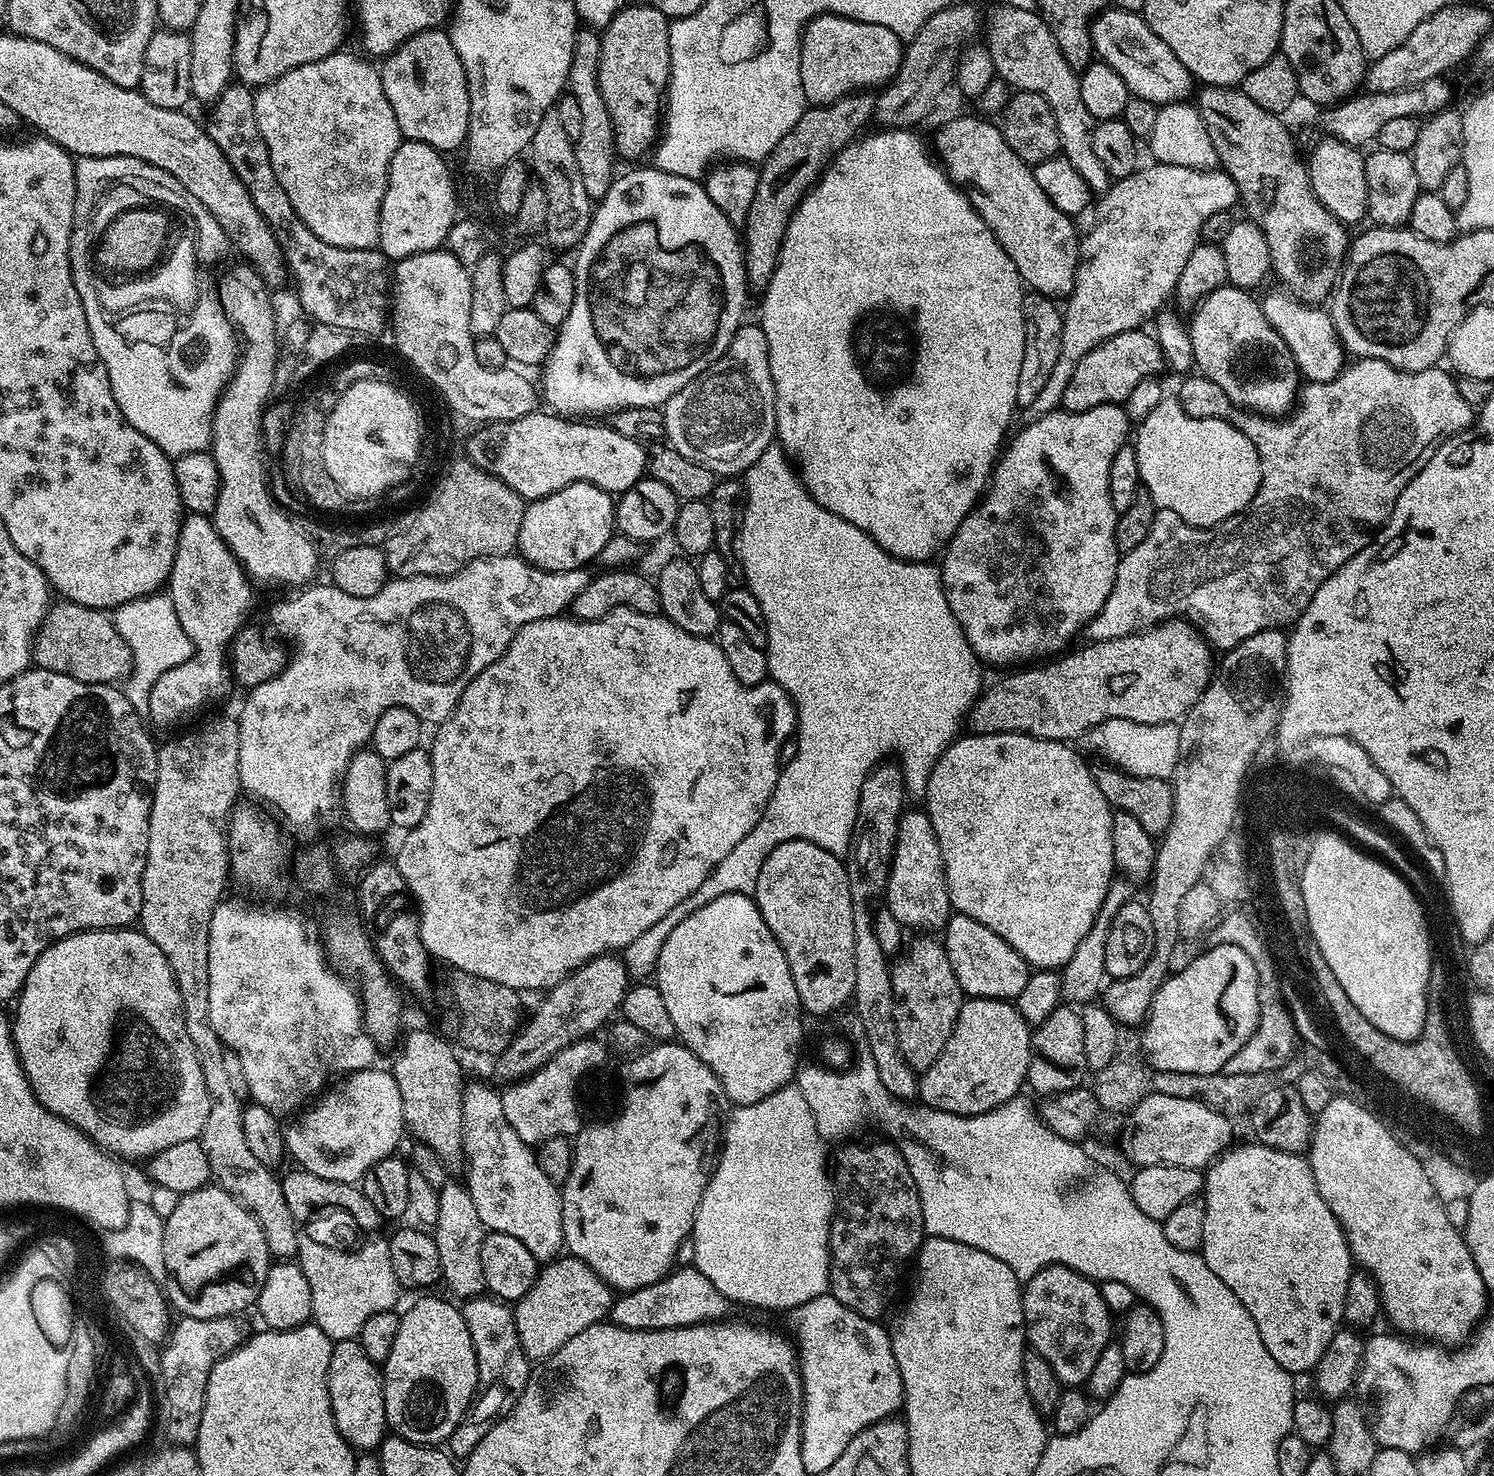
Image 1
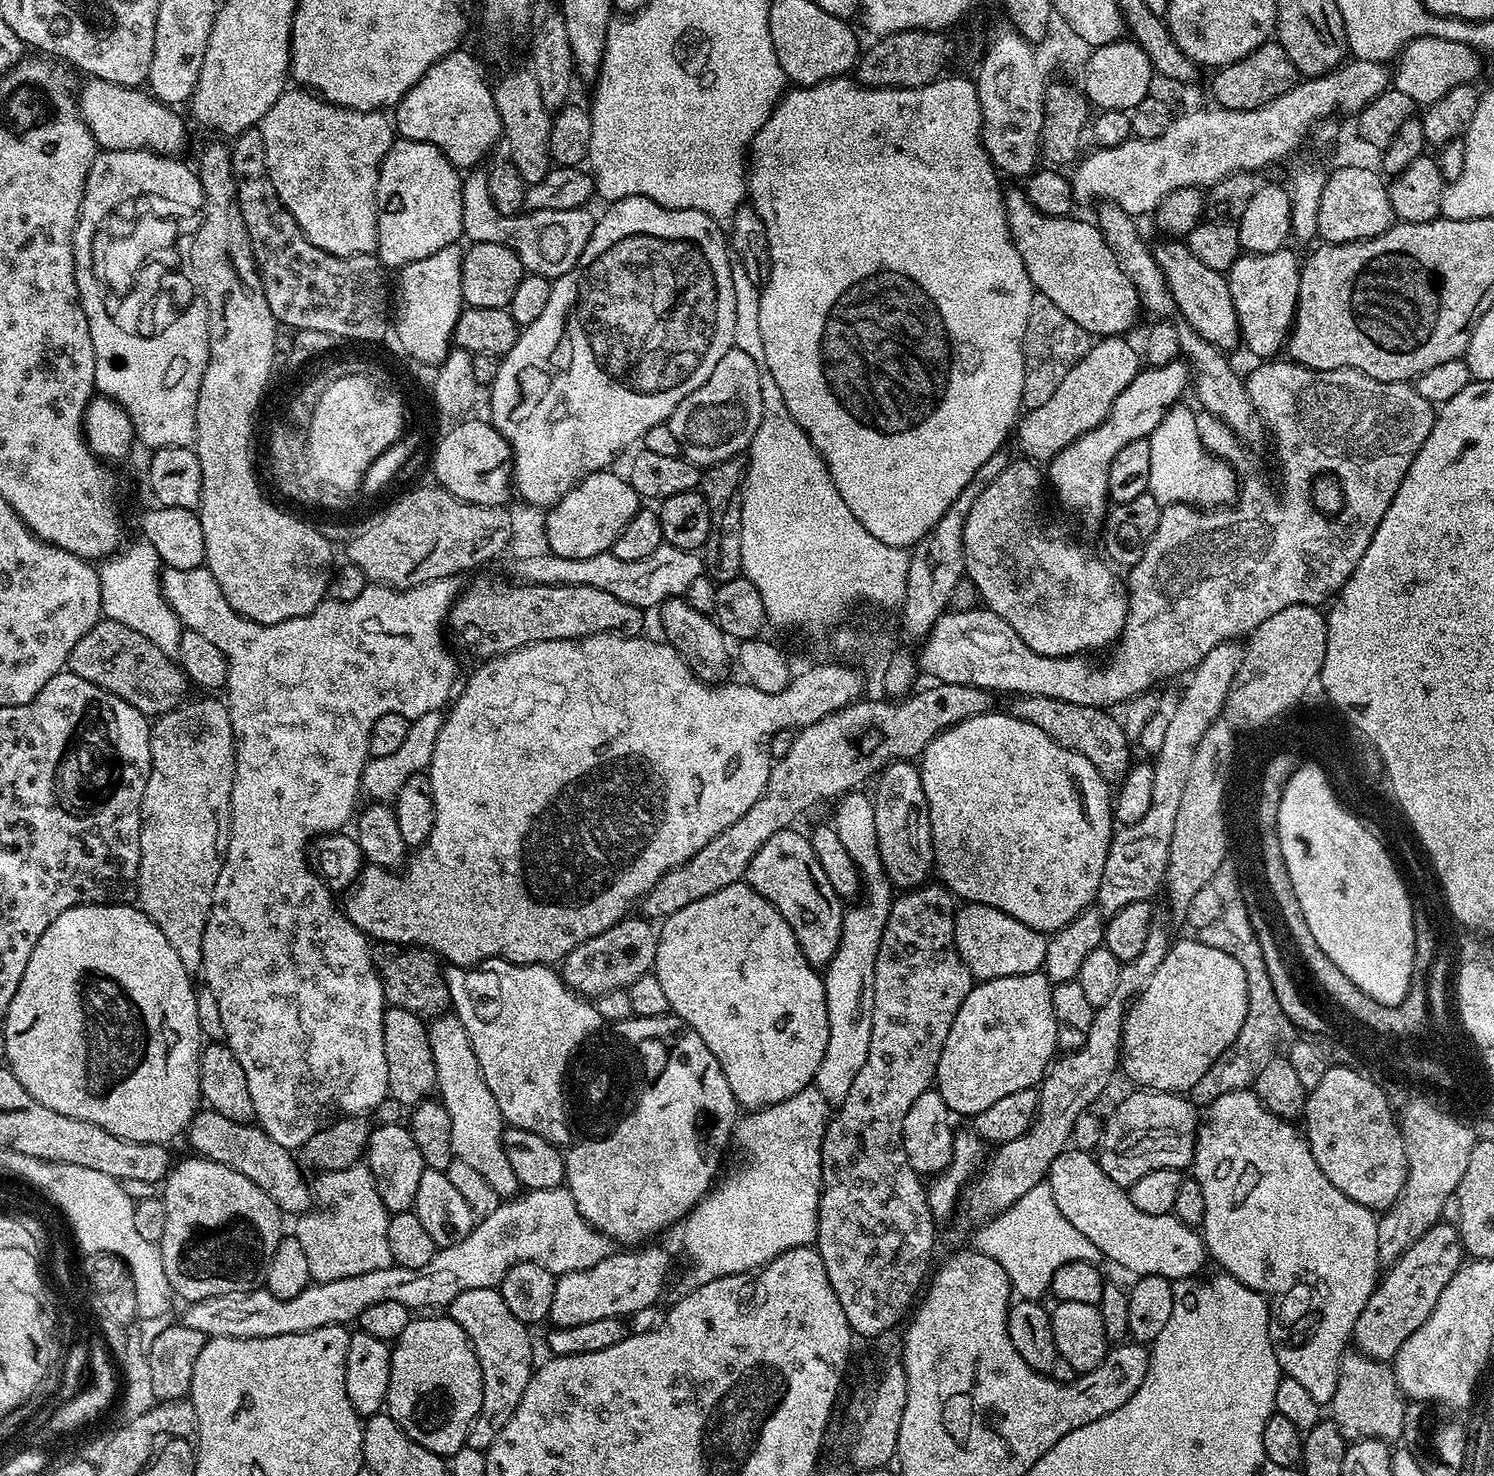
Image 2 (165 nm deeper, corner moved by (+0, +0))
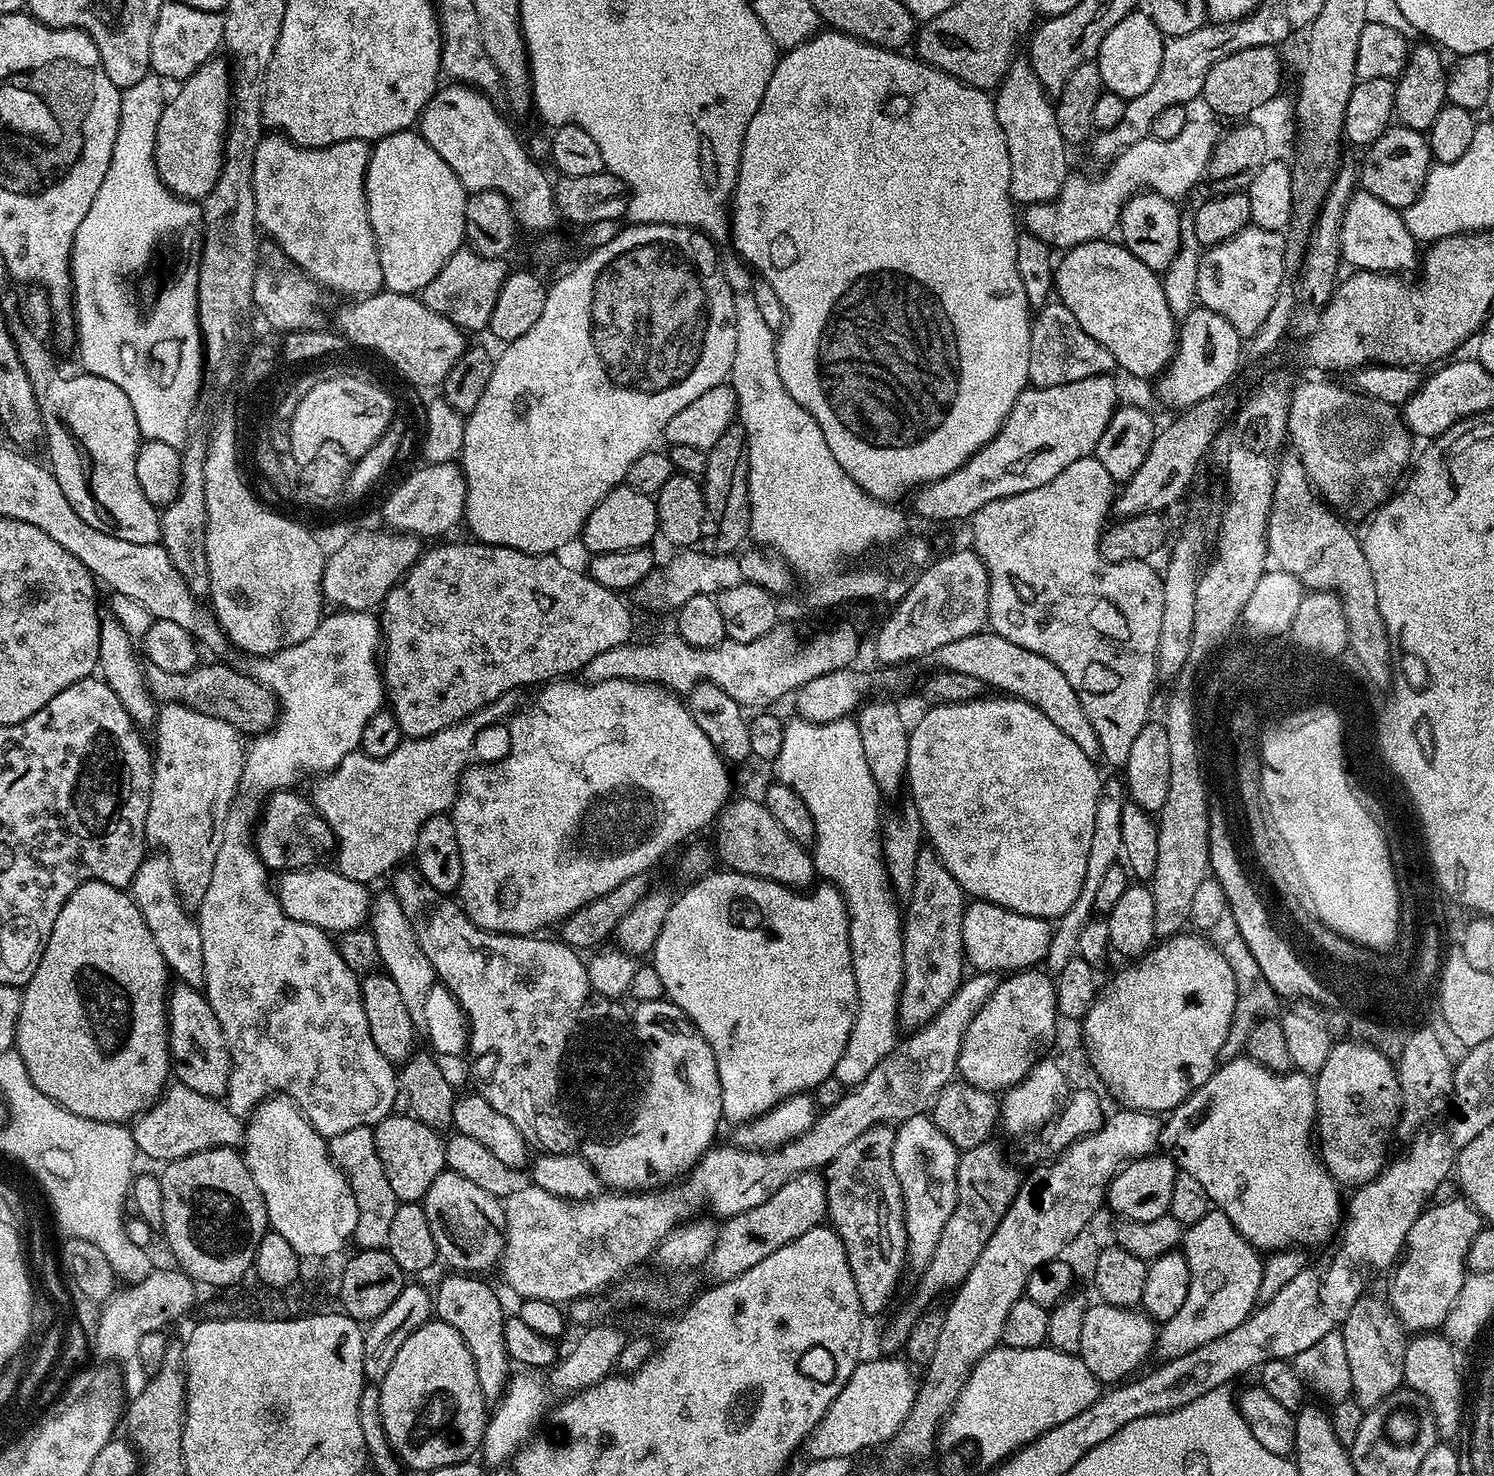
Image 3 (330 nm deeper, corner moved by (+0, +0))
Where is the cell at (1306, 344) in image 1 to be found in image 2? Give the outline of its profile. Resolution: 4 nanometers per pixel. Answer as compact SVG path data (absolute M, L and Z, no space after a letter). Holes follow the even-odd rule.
M1285 246L1274 250L1270 254L1241 254L1234 262L1234 266L1229 268L1226 275L1230 286L1230 296L1232 305L1238 314L1240 323L1240 337L1243 347L1248 347L1256 358L1272 358L1276 352L1285 347L1288 333L1292 327L1292 322L1296 314L1296 299L1300 289L1300 269L1301 261L1296 261L1296 256L1291 252L1291 247Z

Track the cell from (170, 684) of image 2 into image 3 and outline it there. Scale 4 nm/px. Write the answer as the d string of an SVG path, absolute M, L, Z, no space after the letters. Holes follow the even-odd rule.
M204 664L191 668L188 672L167 672L149 667L146 672L148 688L152 696L160 704L185 704L202 714L210 714L210 718L222 718L222 722L230 722L241 734L259 734L273 727L278 715L276 696L266 686L262 686L248 675L247 671L231 668L228 664Z

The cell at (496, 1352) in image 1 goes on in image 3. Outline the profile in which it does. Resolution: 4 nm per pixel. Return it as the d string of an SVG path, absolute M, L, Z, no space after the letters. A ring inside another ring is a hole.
M448 1274L434 1288L434 1312L439 1320L454 1326L474 1358L478 1386L482 1386L485 1405L495 1405L510 1377L510 1361L504 1337L506 1311L500 1296L484 1281L472 1274Z

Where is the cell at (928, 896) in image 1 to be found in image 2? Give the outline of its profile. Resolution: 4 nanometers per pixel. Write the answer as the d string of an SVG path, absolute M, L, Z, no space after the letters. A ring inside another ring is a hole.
M894 760L883 768L875 777L876 792L872 796L874 806L874 830L878 834L878 850L882 858L882 866L889 880L897 889L918 888L933 875L936 859L934 858L934 842L930 830L930 818L926 806L926 794L922 790L922 778L919 767L911 760Z

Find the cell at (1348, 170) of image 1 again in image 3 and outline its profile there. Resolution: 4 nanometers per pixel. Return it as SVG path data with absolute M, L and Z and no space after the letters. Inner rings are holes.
M1363 190L1353 191L1342 218L1340 254L1345 265L1362 272L1408 274L1418 264L1418 241L1406 230L1401 209L1386 206L1382 198Z

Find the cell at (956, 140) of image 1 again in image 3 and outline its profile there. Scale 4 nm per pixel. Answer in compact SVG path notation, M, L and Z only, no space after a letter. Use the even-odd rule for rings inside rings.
M1108 238L1091 240L1067 249L1054 268L1054 292L1059 303L1064 304L1074 318L1078 318L1078 326L1082 326L1082 330L1086 330L1094 342L1102 342L1102 346L1114 354L1117 369L1125 368L1130 375L1151 381L1163 373L1176 352L1178 320L1170 314L1170 306L1166 306L1161 277L1150 270L1146 262L1138 262L1138 258L1134 258L1123 243L1112 242Z

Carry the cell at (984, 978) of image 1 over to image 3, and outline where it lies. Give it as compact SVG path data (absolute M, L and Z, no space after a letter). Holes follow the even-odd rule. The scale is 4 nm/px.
M973 899L965 907L962 918L965 961L971 967L973 964L976 972L993 974L1011 974L1035 969L1050 950L1053 929L1053 925L1042 918L1018 914L997 904Z

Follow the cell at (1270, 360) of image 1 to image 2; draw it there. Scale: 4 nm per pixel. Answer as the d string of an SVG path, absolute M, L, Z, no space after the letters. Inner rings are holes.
M1176 238L1165 239L1165 244L1155 245L1154 255L1158 266L1164 272L1170 286L1170 294L1176 303L1177 313L1203 340L1216 348L1229 350L1241 343L1238 314L1232 305L1227 275L1218 270L1210 270L1206 262L1198 262L1187 246Z

